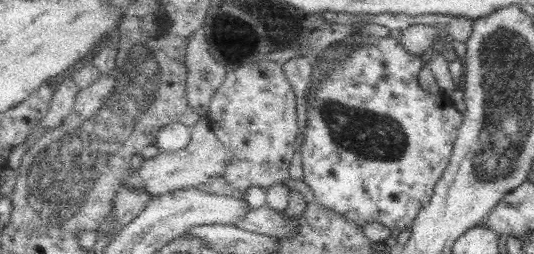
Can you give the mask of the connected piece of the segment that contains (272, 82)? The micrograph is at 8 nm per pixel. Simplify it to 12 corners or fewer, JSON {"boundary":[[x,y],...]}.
{"boundary":[[242,63],[210,113],[244,193],[289,179],[297,95],[281,65]]}

